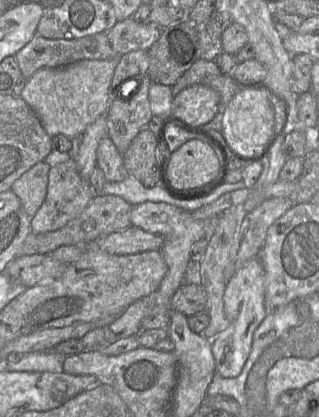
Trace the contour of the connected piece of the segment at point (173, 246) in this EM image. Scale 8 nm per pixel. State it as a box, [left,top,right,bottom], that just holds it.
[132,202,218,308]

